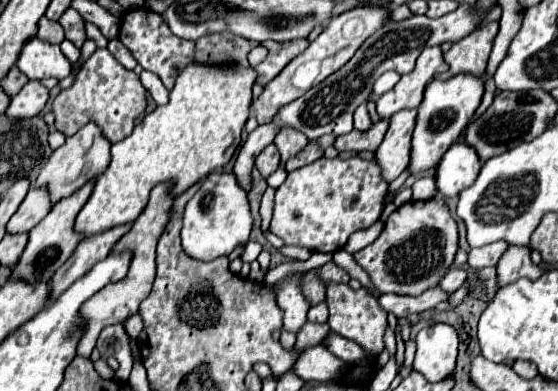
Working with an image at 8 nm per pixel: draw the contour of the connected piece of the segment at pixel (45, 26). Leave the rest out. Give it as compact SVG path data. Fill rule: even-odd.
M42 16L38 22L38 34L40 40L50 40L52 44L60 44L64 40L64 28L60 28L60 22L48 20L46 16Z

